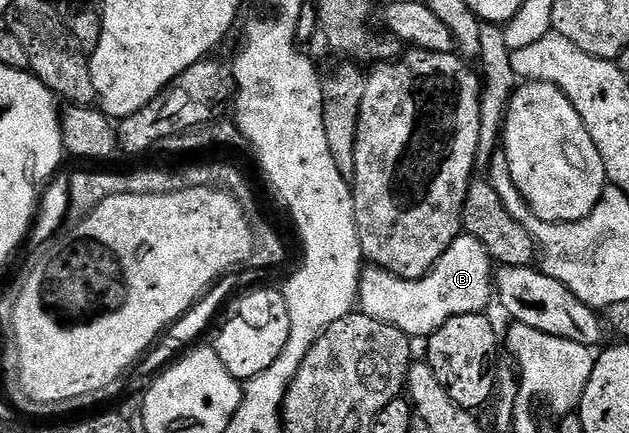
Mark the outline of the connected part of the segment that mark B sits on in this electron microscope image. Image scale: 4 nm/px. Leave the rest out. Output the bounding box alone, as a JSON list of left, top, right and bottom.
[357,233,496,337]

